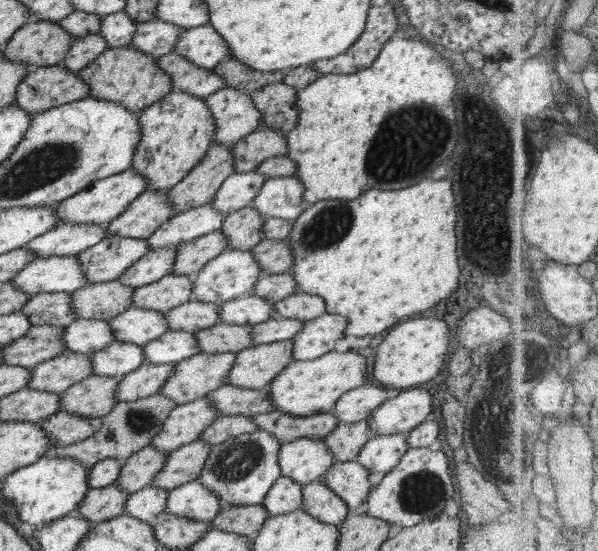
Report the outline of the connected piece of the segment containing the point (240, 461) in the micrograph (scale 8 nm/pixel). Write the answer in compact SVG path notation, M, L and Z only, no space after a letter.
M264 430L243 433L222 443L211 444L207 460L197 479L218 496L224 507L262 504L269 489L281 477L278 465L281 445L279 440Z

